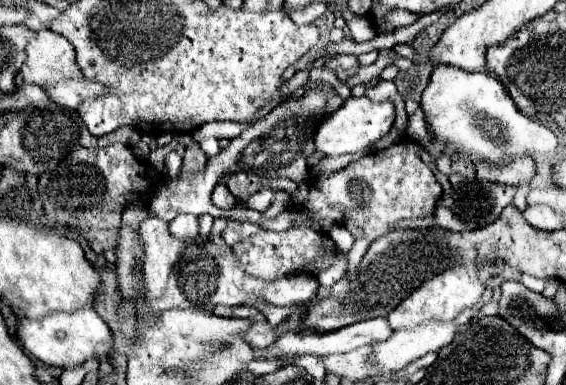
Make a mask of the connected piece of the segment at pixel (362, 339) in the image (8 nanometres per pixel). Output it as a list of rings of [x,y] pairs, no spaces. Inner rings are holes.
[[[374,318],[374,320],[364,320],[360,324],[350,324],[348,328],[340,328],[336,332],[326,332],[326,334],[316,334],[316,332],[286,332],[280,336],[272,348],[270,354],[274,356],[298,356],[298,354],[314,354],[314,356],[328,356],[328,354],[340,354],[340,352],[350,352],[358,346],[372,344],[372,342],[384,342],[392,336],[392,328],[386,318]]]

